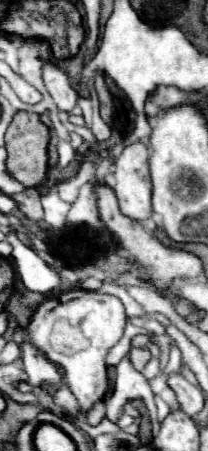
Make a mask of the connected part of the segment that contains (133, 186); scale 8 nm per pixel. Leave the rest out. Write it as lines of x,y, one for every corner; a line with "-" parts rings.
142,141
130,143
118,157
116,163
116,197
124,215
144,221
152,215
150,203
150,167
148,167
148,145

